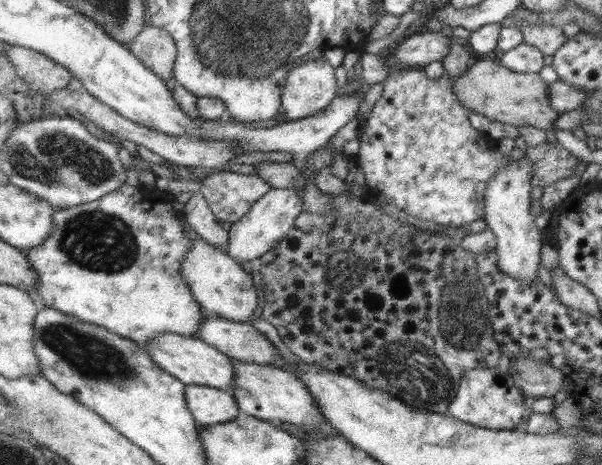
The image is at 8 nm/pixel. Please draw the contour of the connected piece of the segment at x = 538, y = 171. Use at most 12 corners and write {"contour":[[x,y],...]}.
{"contour":[[557,142],[527,147],[532,187],[569,177],[580,162]]}

